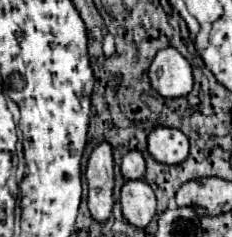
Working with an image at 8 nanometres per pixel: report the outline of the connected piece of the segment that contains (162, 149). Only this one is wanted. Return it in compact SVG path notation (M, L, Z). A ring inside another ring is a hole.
M153 128L147 144L149 154L161 164L179 164L189 154L187 136L177 128Z

